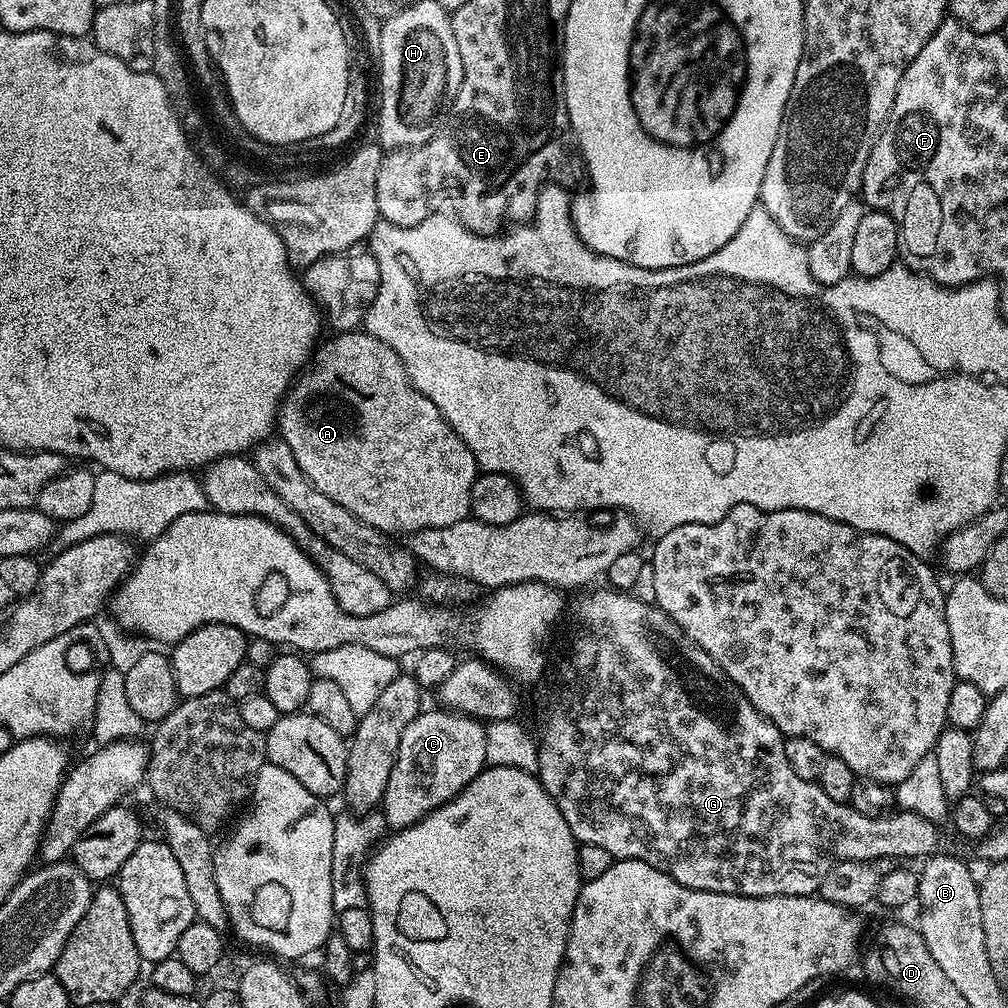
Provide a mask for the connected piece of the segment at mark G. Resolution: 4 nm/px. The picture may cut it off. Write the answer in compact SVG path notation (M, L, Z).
M603 586L597 592L588 592L585 596L580 596L576 600L576 605L571 605L570 616L576 619L576 633L572 636L572 649L568 652L568 657L561 662L556 668L556 677L552 680L552 685L548 688L548 705L544 708L544 725L538 733L537 762L538 762L538 779L540 785L546 790L546 794L550 794L550 798L558 806L558 810L562 814L562 818L566 818L566 826L570 826L570 834L574 834L574 838L580 844L593 844L594 846L602 846L606 850L610 850L610 854L616 860L641 860L650 866L654 866L658 870L662 870L666 874L670 874L670 878L674 878L674 882L682 882L682 886L693 888L694 890L706 890L707 892L717 892L718 894L730 894L731 896L811 896L819 893L820 883L822 878L826 878L826 870L830 870L830 866L834 866L838 862L846 862L847 860L867 860L873 862L879 857L887 855L898 855L904 862L912 862L915 856L919 858L927 858L937 855L940 844L940 832L938 824L934 821L920 817L917 813L907 812L903 810L892 810L887 814L868 815L865 812L853 807L851 803L839 804L834 802L834 798L829 798L822 789L819 783L807 780L806 778L798 778L798 774L794 774L794 769L790 766L790 762L786 762L786 750L784 749L785 735L778 731L751 704L742 694L742 690L731 680L728 675L722 670L722 666L718 666L718 662L714 662L714 658L710 658L710 654L706 654L706 650L702 650L702 646L694 643L686 634L686 630L682 630L682 626L678 626L678 622L674 622L674 618L670 618L667 614L656 607L655 603L644 600L639 600L636 594L627 592L618 592L611 586Z

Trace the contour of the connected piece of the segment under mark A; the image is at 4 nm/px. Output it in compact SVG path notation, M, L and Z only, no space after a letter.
M363 330L341 332L331 338L332 341L324 346L322 344L315 351L307 367L293 380L278 413L279 439L284 440L286 446L290 446L290 450L294 450L294 462L298 462L304 477L314 486L318 486L318 490L322 490L322 494L326 494L326 498L334 498L334 502L338 502L338 506L346 506L346 510L350 510L350 514L362 518L362 522L374 526L379 532L385 534L396 534L392 532L411 534L427 528L454 526L454 522L469 519L472 510L470 490L478 475L478 465L474 454L468 449L466 442L462 442L459 434L452 429L450 422L438 410L438 406L434 406L434 402L430 402L430 398L426 398L426 394L422 394L413 386L412 379L406 374L406 366L402 366L402 358L398 358L398 354L394 354L394 350L390 350L390 346L386 346L386 342L374 338Z

